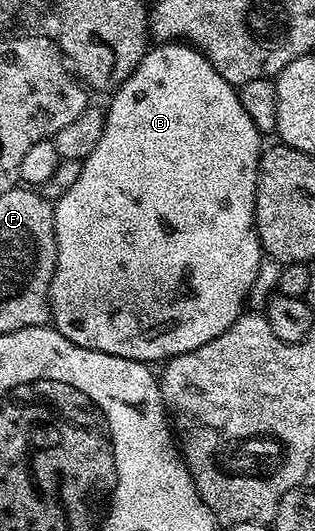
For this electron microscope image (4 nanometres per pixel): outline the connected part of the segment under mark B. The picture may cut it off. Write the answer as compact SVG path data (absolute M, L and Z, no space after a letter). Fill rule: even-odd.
M184 41L152 45L137 64L137 68L117 87L114 93L110 95L110 98L111 107L106 107L105 117L103 119L103 131L101 132L101 140L97 140L97 148L93 148L90 156L83 159L81 176L77 176L77 181L73 183L73 188L69 188L69 192L65 192L65 196L61 196L59 201L54 203L57 260L55 261L55 271L53 272L53 280L49 288L51 322L54 329L61 332L61 336L65 336L70 342L77 344L81 348L105 352L109 356L121 356L134 362L159 364L168 358L176 358L185 352L193 352L197 348L201 348L201 344L209 344L209 340L217 340L217 336L221 336L221 332L228 330L239 319L240 314L244 313L245 306L243 306L243 301L246 300L247 293L250 292L251 285L254 284L255 277L259 274L259 258L261 259L259 236L255 232L255 189L257 188L257 176L259 175L259 155L261 153L259 141L261 141L261 135L257 124L253 124L253 120L249 120L245 108L241 108L238 89L230 86L223 79L221 72L217 72L217 68L213 68L213 64L209 64L209 60L200 50L195 49L194 46L187 45Z

